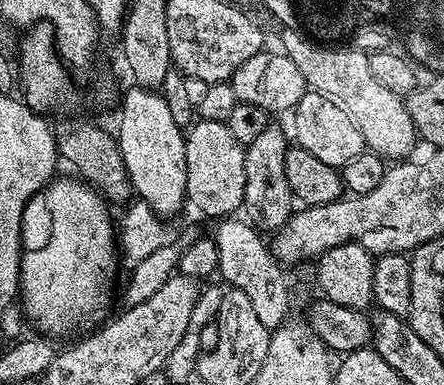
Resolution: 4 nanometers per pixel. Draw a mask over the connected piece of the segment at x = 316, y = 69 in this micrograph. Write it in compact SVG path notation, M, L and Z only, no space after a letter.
M288 28L281 34L280 40L284 43L284 55L292 59L298 70L302 70L305 85L334 102L361 131L364 143L371 151L392 162L407 157L404 155L418 144L416 127L408 113L408 105L374 79L374 74L370 74L367 55L363 51L355 52L352 48L338 48L342 46L321 46L315 39L301 35Z

